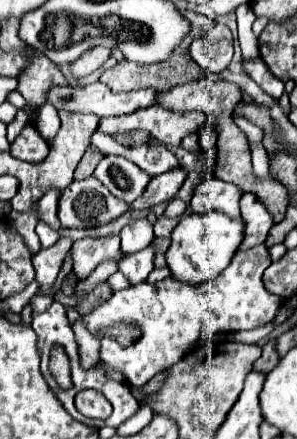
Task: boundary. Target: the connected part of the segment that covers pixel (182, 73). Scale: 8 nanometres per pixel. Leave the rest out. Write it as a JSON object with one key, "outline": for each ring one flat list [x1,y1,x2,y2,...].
{"outline":[[181,45,175,49,175,53,171,55,171,59,163,61,163,63,155,63,155,65,137,65,137,63,131,63,127,59,119,61,117,65,113,65,111,69,107,69,103,75,101,75,101,81,111,87,111,91,115,93,121,93,121,91,137,91,137,89,155,89,155,91,167,91,171,89,173,85,179,85,179,83,189,83,189,81,195,81,201,77,201,67,191,59,189,55,189,45]]}

